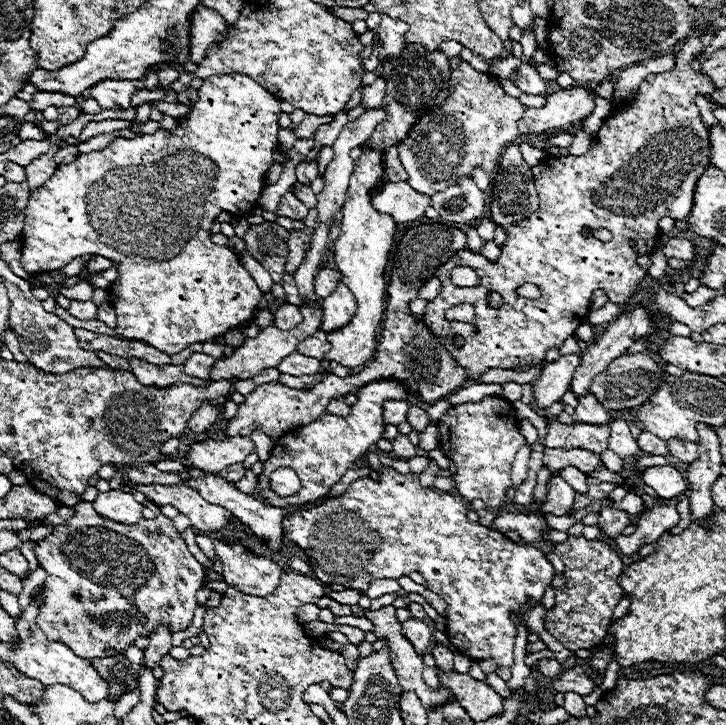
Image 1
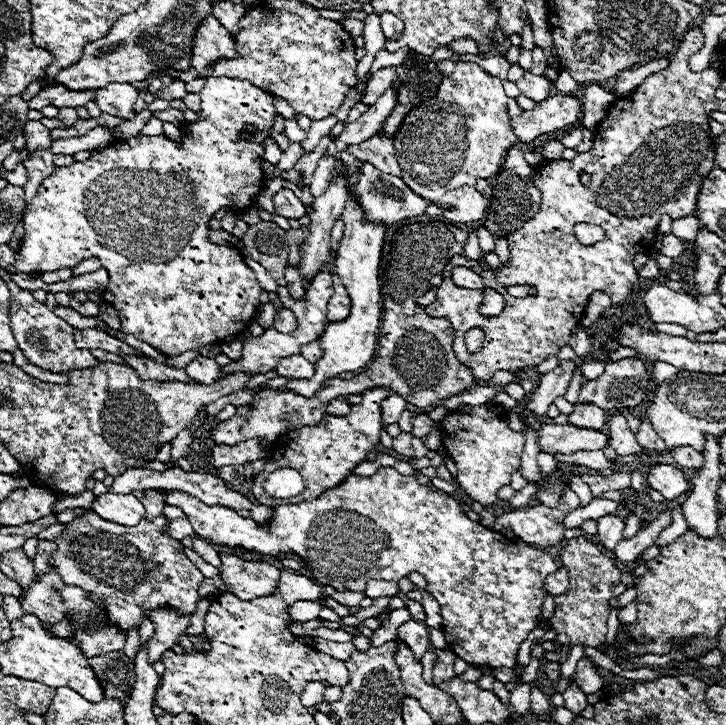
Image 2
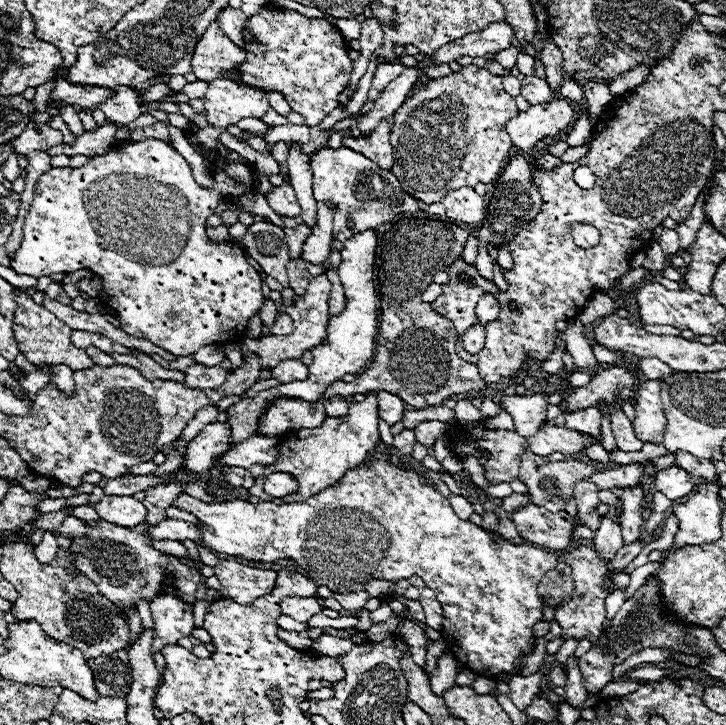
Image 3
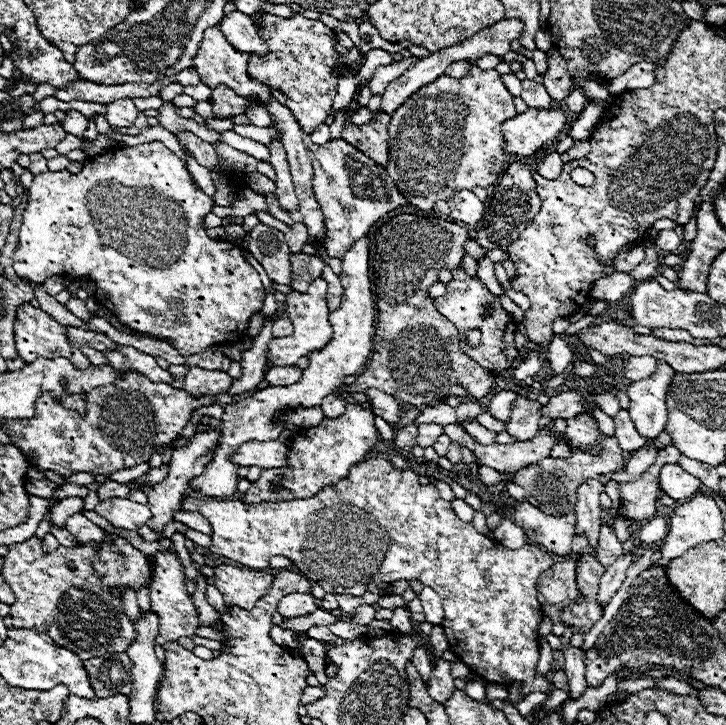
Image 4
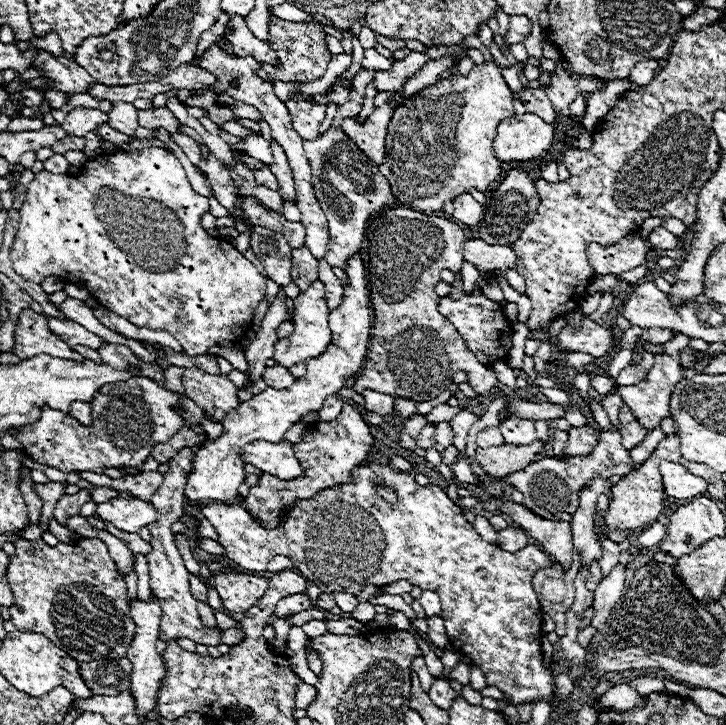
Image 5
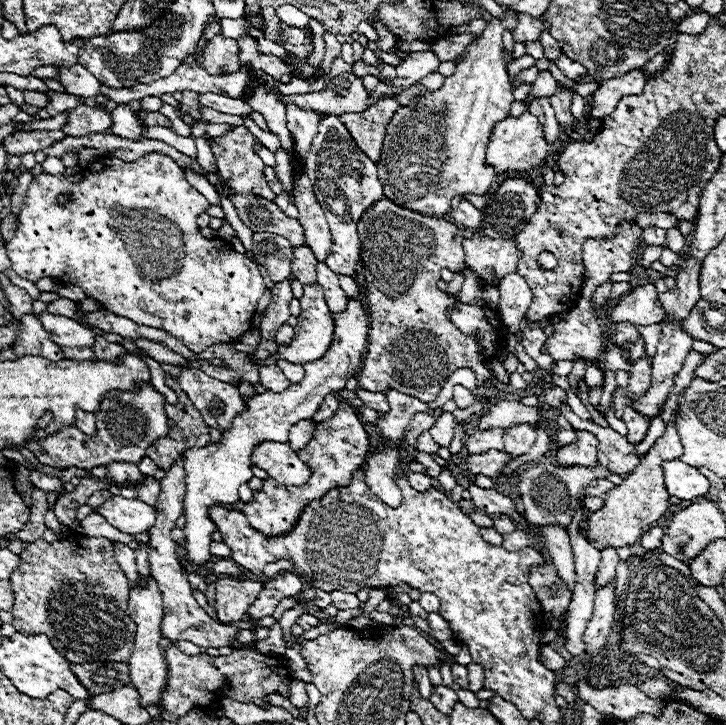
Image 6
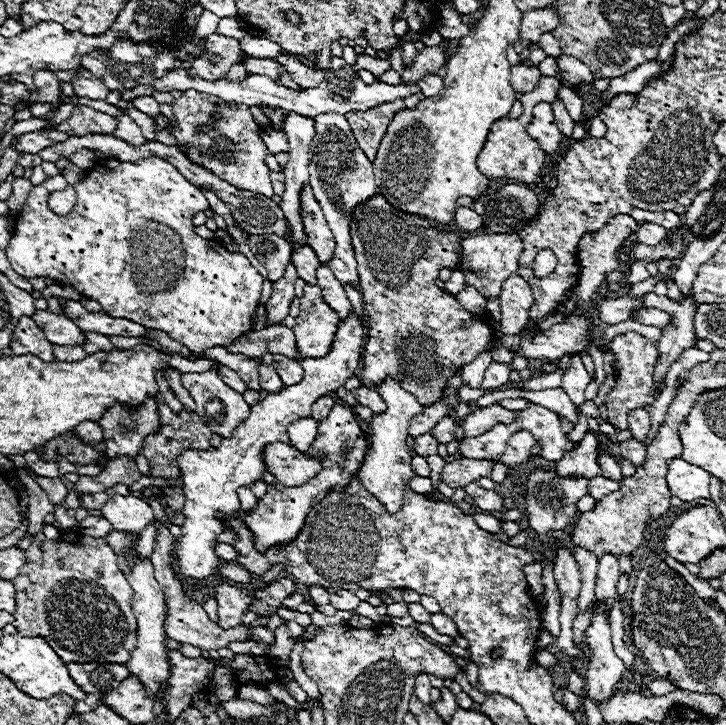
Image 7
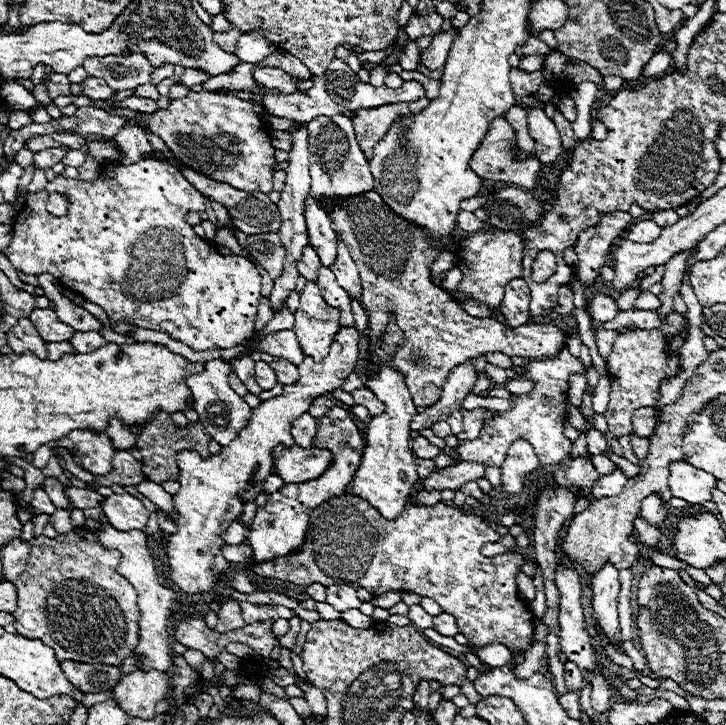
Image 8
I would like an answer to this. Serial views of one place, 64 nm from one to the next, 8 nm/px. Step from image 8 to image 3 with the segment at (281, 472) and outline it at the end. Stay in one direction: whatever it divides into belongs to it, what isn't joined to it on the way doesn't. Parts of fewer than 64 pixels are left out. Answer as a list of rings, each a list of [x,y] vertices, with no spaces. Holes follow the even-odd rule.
[[[250,438],[250,442],[242,442],[232,450],[224,452],[220,456],[220,462],[224,462],[226,466],[242,466],[242,468],[250,468],[252,464],[270,466],[278,460],[278,454],[280,446],[276,438]]]

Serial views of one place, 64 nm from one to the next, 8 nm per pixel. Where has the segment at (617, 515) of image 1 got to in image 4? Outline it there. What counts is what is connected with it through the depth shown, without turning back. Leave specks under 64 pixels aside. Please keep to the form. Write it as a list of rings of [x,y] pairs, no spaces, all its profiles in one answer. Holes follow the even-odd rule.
[[[602,526],[600,536],[598,536],[598,556],[596,556],[598,562],[604,568],[608,568],[614,562],[614,558],[618,558],[618,556],[622,556],[622,544],[618,542],[612,528]]]

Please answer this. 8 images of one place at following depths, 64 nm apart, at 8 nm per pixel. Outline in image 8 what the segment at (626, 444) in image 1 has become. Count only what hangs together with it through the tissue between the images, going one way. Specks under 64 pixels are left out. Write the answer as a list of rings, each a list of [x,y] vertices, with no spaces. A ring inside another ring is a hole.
[[[640,408],[634,412],[632,422],[634,422],[634,434],[650,436],[660,424],[660,418],[656,416],[656,408]]]

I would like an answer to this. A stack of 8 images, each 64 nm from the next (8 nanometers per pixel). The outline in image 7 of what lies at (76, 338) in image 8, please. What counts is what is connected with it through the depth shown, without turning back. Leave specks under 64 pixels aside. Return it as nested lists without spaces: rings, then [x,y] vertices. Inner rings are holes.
[[[84,332],[86,342],[82,344],[82,350],[86,350],[86,354],[94,354],[94,350],[110,350],[110,342],[104,334],[96,334],[96,332]]]

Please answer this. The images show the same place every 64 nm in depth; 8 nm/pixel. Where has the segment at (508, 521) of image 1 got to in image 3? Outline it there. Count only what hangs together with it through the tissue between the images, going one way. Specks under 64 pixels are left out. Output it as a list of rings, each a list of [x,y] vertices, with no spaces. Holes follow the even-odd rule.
[[[574,500],[568,502],[568,506],[556,514],[548,512],[542,506],[526,504],[524,508],[512,514],[512,522],[516,524],[524,540],[534,542],[538,546],[546,546],[554,552],[564,552],[570,548],[572,530],[576,528],[574,514],[576,514]]]

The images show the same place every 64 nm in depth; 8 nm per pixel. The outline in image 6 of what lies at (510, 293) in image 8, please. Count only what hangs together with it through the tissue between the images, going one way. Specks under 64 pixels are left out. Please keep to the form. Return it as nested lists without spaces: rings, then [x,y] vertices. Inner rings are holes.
[[[506,274],[500,284],[500,304],[498,314],[500,322],[508,334],[516,334],[526,318],[526,312],[532,304],[532,290],[520,274]]]

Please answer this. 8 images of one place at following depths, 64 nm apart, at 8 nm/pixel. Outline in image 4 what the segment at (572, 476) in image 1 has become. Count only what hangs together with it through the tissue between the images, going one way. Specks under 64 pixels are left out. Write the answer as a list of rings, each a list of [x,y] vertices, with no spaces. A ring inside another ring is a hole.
[[[590,480],[578,486],[578,502],[576,502],[576,534],[586,534],[590,550],[596,554],[600,524],[602,524],[602,508],[600,508],[600,492],[604,492],[604,484],[600,480]]]

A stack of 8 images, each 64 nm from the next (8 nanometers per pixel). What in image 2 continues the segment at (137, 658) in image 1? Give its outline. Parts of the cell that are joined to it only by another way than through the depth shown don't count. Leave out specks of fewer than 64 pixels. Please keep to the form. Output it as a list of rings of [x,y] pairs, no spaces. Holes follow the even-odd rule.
[[[130,628],[130,631],[127,635],[127,639],[123,648],[124,654],[134,661],[138,646],[140,645],[140,636],[138,628]]]

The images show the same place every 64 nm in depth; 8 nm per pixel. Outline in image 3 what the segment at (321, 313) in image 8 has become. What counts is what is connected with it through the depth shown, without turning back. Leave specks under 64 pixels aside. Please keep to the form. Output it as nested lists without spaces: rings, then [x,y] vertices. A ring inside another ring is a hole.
[[[324,274],[316,276],[306,294],[298,296],[294,290],[290,288],[284,288],[282,290],[282,304],[284,304],[284,310],[292,316],[294,320],[294,332],[290,336],[276,336],[265,335],[260,340],[252,340],[252,338],[246,338],[242,344],[244,344],[244,354],[252,354],[256,352],[260,356],[260,362],[262,362],[262,368],[274,368],[276,364],[280,364],[282,360],[296,360],[296,358],[302,358],[302,354],[318,344],[322,344],[328,336],[328,294],[330,294],[330,282]]]

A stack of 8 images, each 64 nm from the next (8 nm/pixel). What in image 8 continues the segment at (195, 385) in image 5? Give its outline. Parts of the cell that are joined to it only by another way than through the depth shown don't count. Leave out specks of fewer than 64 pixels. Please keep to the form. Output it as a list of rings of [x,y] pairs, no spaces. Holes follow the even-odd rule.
[[[210,360],[206,364],[206,370],[202,374],[190,376],[186,382],[194,394],[194,402],[196,402],[196,412],[200,416],[200,424],[204,426],[204,430],[212,436],[212,440],[216,440],[220,446],[230,444],[238,432],[242,428],[246,428],[252,408],[244,402],[242,396],[238,396],[230,384],[228,384],[228,376],[232,374],[232,366],[230,362],[222,362],[222,360]]]

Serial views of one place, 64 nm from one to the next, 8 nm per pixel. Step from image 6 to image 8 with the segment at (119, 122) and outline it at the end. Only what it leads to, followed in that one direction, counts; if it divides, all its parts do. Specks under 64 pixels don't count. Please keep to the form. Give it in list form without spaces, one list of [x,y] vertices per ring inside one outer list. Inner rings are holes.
[[[128,126],[128,128],[122,128],[116,138],[118,146],[122,148],[122,160],[120,164],[128,166],[128,164],[134,164],[134,162],[140,162],[142,158],[146,158],[146,154],[152,154],[152,144],[148,142],[146,134],[136,128],[136,126]]]

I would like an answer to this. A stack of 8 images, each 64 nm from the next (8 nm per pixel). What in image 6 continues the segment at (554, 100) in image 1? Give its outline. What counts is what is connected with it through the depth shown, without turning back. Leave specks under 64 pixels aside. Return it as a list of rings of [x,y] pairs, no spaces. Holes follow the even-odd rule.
[[[528,110],[520,116],[508,116],[504,120],[500,120],[494,130],[492,130],[492,138],[488,142],[486,148],[486,164],[494,168],[496,174],[502,172],[518,172],[518,174],[530,174],[534,172],[546,158],[548,154],[548,146],[544,142],[542,130],[540,130],[540,122],[534,114],[530,114]]]

